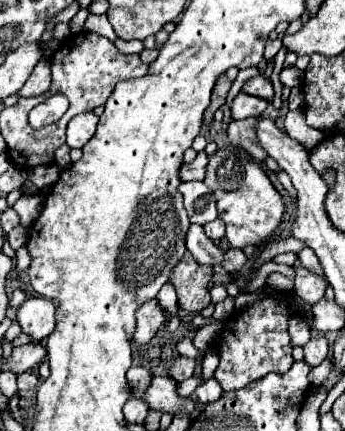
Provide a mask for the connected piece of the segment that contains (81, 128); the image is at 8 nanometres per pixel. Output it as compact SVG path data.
M95 113L75 115L67 125L67 145L71 149L81 149L95 135L97 121L99 117Z

